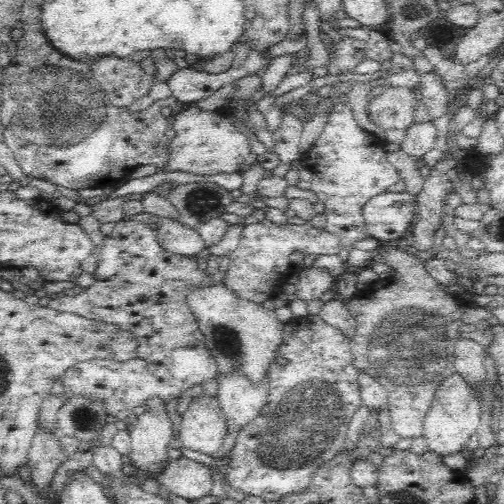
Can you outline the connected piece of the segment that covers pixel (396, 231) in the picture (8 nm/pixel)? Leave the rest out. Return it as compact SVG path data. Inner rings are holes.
M408 192L378 194L362 208L368 237L382 242L409 241L416 221L416 195Z

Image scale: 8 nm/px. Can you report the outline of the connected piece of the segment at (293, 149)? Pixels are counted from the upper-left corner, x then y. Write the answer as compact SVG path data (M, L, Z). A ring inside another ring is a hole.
M292 115L283 116L283 122L280 129L272 134L274 140L274 152L278 153L282 164L294 163L302 160L298 155L298 146L300 146L300 137L303 132L303 125Z

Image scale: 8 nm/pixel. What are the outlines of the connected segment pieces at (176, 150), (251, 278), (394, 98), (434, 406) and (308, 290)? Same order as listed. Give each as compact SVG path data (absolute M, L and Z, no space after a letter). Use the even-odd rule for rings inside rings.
M188 105L177 116L170 119L172 130L176 133L171 138L170 159L167 171L192 174L236 174L246 158L250 158L253 149L246 138L238 132L219 112L208 113Z
M264 218L242 228L238 248L229 254L231 262L224 285L243 299L262 304L265 300L274 300L276 284L284 284L286 278L294 271L292 254L298 252L302 258L321 254L337 255L342 248L338 237L326 230L313 228L309 222L304 226L294 226L289 223L274 224L268 218Z
M387 86L384 94L370 101L370 117L374 124L386 130L403 130L408 133L416 124L413 89Z
M455 373L438 386L434 400L430 404L428 416L424 420L424 437L427 440L428 454L436 457L462 453L468 440L477 433L481 421L482 403L473 393L464 377Z
M312 266L309 269L303 267L298 273L297 298L306 304L320 300L328 290L336 289L337 278L325 270L318 270Z

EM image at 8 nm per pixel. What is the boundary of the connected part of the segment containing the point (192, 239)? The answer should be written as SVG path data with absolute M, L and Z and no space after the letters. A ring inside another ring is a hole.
M164 219L158 223L160 229L155 232L158 244L174 257L196 257L205 248L201 235L174 220Z

